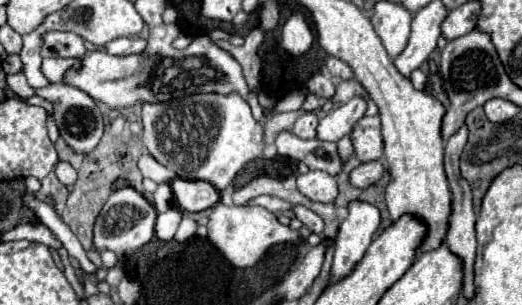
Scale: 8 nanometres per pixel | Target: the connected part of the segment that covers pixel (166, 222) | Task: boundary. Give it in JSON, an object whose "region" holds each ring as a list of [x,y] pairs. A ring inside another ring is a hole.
{"region":[[[171,208],[165,214],[157,216],[157,226],[155,226],[155,236],[159,240],[171,240],[177,232],[177,226],[181,222],[181,212],[177,208]]]}

